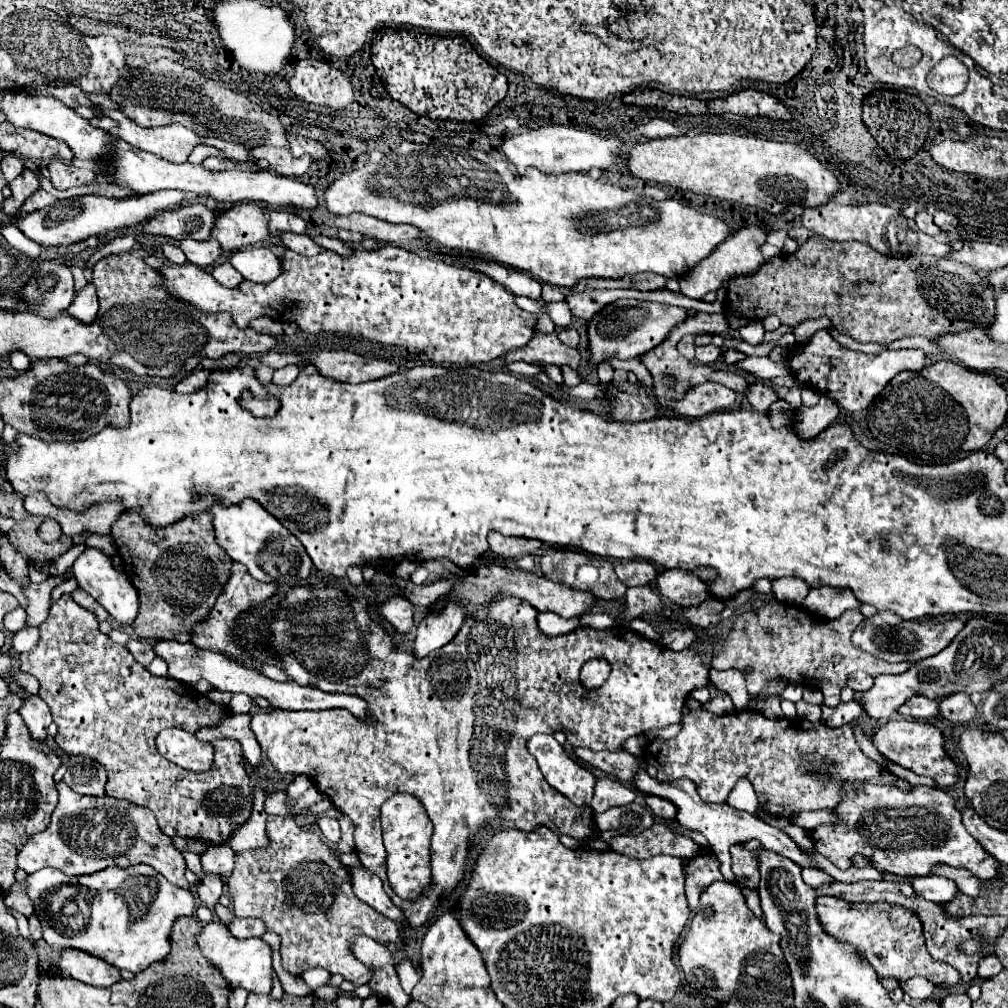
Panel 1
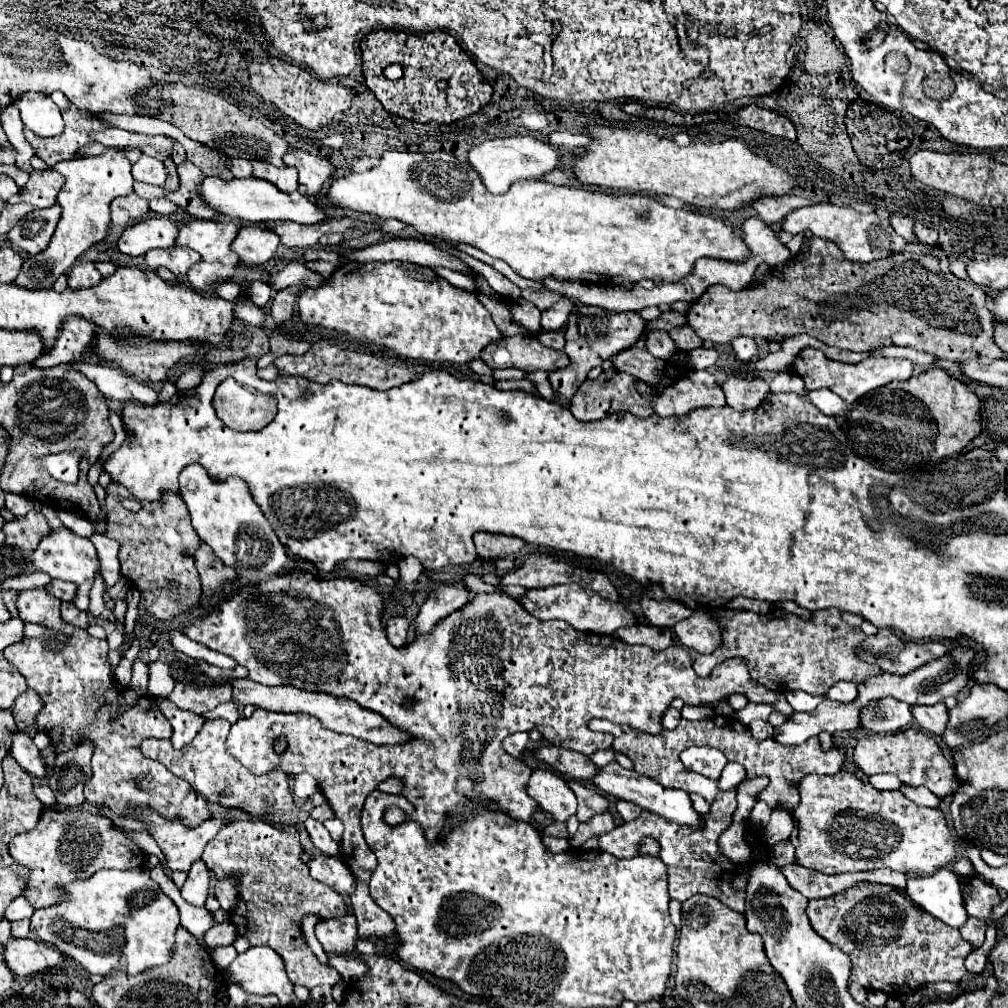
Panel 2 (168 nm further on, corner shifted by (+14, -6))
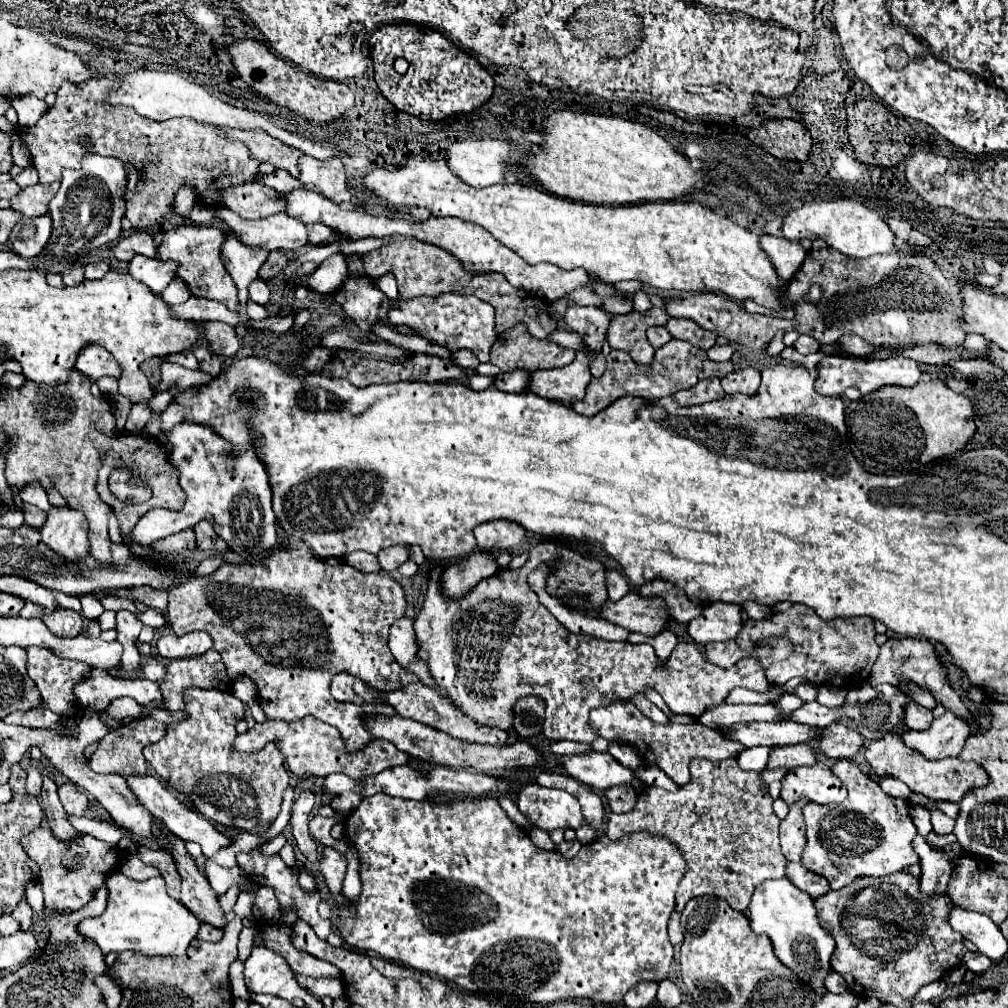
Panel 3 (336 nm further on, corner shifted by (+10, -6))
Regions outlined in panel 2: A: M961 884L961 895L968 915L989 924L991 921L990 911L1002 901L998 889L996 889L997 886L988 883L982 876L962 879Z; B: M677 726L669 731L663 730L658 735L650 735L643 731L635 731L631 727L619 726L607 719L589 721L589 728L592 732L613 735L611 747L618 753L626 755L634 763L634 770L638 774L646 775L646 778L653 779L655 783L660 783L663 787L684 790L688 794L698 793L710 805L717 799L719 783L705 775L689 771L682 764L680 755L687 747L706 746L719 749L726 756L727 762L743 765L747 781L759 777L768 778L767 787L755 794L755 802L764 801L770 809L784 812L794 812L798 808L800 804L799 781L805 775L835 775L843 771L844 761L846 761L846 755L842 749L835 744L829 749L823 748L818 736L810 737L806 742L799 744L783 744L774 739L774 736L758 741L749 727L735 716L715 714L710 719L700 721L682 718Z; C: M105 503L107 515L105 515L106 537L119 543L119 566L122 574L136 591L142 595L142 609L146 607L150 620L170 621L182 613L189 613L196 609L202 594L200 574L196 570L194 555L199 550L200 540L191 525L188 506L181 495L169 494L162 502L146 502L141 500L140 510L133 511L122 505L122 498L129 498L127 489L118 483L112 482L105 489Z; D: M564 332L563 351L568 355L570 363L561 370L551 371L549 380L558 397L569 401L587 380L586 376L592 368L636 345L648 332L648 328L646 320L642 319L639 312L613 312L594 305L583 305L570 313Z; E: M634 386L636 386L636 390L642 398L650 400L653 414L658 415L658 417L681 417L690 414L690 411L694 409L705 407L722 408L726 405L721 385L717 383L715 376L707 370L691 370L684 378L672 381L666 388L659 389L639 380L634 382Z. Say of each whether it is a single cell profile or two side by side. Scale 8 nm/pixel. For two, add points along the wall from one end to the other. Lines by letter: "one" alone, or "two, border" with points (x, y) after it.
A: one
B: one
C: one
D: one
E: one

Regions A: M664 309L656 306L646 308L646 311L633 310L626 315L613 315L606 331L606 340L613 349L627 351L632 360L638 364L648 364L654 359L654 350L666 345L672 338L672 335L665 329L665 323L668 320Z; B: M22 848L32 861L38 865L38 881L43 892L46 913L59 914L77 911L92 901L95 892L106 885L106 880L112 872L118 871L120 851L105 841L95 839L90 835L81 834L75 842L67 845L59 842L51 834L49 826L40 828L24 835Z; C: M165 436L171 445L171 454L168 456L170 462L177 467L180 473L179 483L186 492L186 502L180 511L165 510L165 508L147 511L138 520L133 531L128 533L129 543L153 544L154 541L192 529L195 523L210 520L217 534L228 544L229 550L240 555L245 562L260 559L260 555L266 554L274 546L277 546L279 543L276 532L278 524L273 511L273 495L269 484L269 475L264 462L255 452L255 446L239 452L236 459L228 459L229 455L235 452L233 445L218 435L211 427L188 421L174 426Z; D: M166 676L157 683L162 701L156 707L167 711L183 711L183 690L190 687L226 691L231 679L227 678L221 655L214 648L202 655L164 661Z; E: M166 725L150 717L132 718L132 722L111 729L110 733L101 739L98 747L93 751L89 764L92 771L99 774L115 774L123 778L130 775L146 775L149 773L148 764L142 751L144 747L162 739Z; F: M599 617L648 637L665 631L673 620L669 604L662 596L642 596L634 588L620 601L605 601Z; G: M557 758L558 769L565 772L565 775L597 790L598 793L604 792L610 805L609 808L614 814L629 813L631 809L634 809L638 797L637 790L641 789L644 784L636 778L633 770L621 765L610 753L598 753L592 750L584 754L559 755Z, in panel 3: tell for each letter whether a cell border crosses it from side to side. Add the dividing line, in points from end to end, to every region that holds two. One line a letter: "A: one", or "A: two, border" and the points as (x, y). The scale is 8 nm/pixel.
A: two, border (664, 326), (652, 325), (646, 331), (647, 341), (654, 349)
B: one
C: one
D: one
E: one
F: one
G: two, border (636, 790), (631, 784), (616, 783), (604, 792)

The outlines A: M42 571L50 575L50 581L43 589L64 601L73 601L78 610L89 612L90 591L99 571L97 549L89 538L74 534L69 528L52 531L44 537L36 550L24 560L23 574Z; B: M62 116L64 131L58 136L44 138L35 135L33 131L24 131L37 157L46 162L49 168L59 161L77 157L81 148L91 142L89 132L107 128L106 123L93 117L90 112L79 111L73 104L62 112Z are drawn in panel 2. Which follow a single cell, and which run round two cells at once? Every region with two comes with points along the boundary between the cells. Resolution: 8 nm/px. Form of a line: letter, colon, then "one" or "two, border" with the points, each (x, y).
A: two, border (52, 579), (58, 578), (72, 582), (75, 586), (73, 600)
B: one

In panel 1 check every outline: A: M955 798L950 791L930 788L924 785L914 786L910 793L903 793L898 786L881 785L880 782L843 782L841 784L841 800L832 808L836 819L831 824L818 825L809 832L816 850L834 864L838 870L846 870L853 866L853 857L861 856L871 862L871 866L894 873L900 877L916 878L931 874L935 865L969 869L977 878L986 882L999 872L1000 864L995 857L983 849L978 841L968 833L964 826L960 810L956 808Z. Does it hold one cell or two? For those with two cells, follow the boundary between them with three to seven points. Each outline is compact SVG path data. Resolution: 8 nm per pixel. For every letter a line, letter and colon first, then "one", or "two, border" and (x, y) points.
A: one

